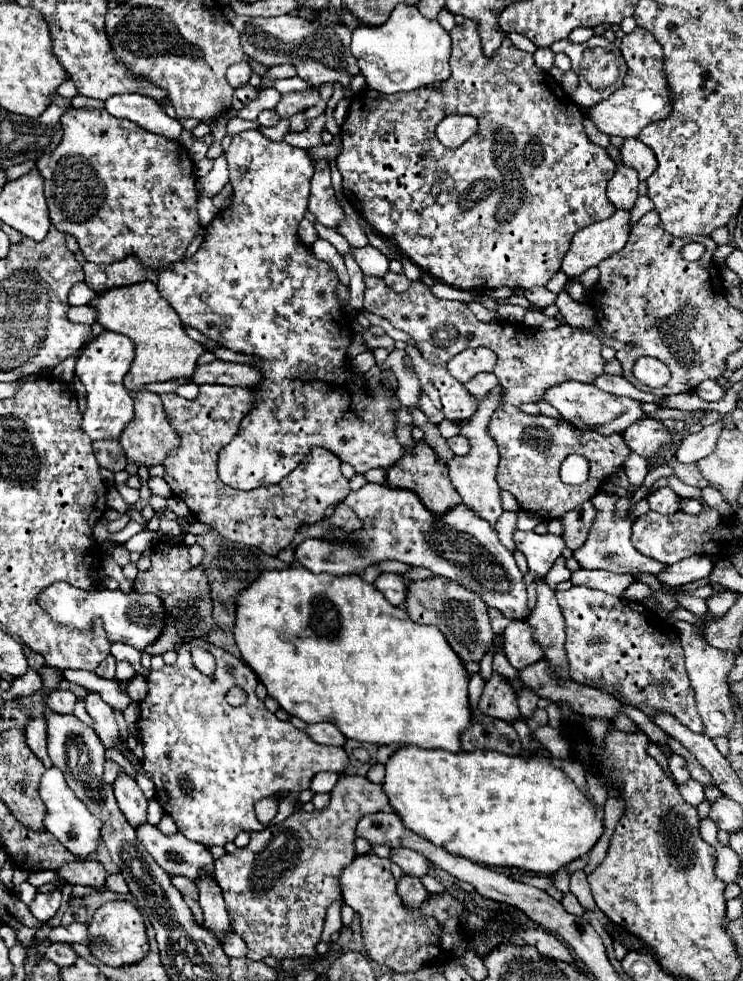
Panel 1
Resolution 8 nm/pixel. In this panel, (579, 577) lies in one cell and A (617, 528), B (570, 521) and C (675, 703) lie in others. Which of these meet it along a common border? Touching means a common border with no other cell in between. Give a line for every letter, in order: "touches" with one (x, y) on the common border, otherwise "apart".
A: touches (608, 571)
B: apart
C: touches (598, 589)

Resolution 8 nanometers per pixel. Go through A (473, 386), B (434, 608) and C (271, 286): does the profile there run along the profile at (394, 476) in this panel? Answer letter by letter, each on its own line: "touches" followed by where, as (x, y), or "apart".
A: apart
B: apart
C: touches (397, 460)

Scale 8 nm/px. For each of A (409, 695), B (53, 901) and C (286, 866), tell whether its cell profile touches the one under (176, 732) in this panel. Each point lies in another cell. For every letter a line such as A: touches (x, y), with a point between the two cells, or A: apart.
A: touches (250, 668)
B: apart
C: touches (284, 819)

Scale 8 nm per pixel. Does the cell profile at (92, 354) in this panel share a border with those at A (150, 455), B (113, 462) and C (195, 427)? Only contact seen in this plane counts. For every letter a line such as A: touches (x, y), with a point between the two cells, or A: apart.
A: touches (133, 416)
B: touches (105, 439)
C: apart

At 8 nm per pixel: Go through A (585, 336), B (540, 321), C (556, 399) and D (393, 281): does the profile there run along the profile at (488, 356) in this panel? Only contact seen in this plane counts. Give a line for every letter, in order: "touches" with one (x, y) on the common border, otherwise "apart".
A: touches (476, 347)
B: apart
C: apart
D: apart

